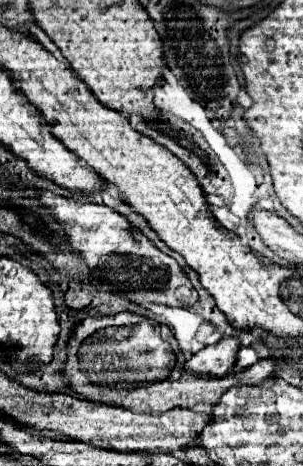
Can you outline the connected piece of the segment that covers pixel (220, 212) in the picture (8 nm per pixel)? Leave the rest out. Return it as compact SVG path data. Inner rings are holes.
M211 207L215 219L229 231L235 231L237 225L239 225L239 217L235 217L227 207Z

